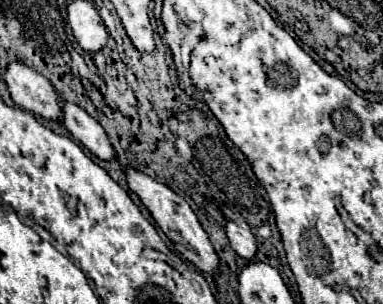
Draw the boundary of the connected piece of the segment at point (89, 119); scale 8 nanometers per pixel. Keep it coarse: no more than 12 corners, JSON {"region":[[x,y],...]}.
{"region":[[63,102],[63,126],[99,160],[115,156],[105,130],[73,102]]}

